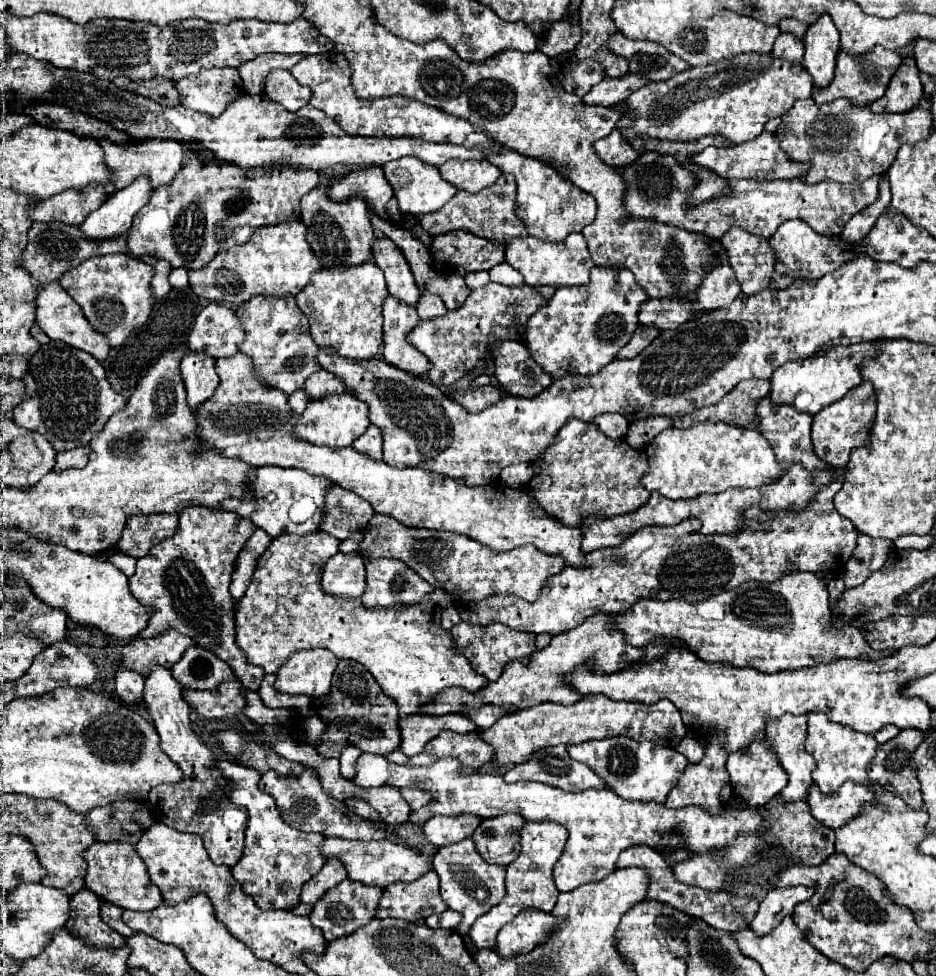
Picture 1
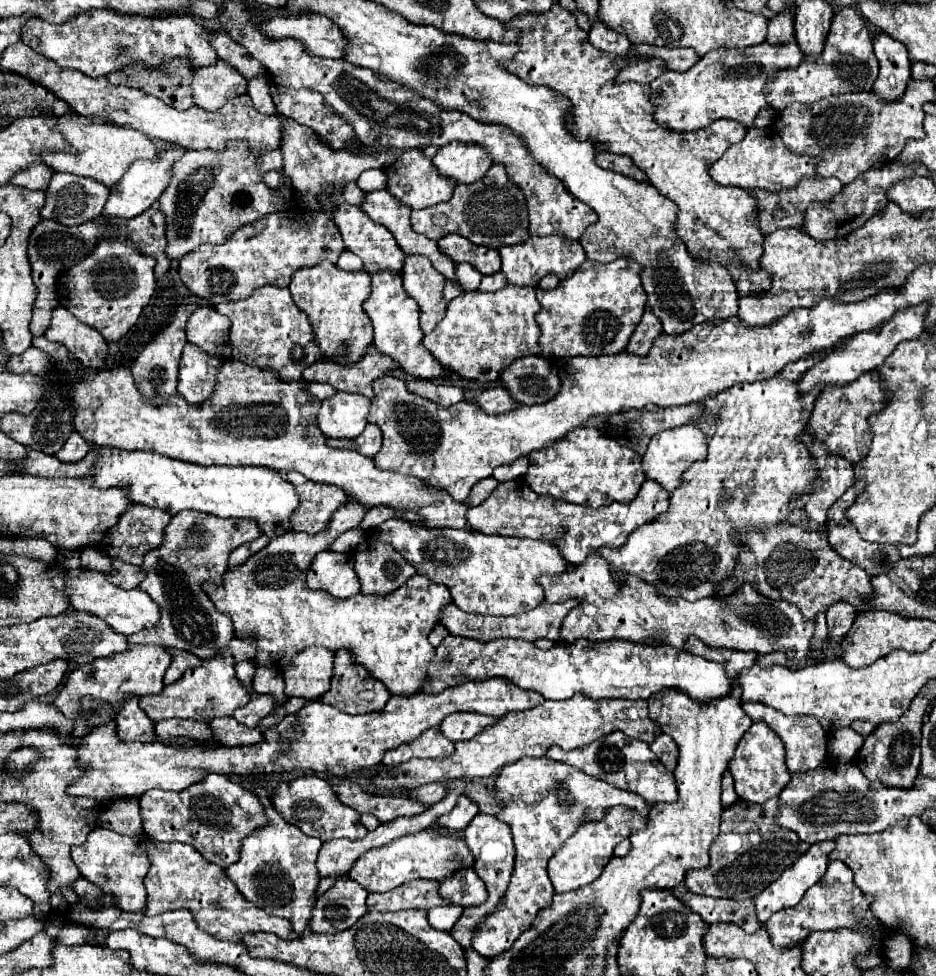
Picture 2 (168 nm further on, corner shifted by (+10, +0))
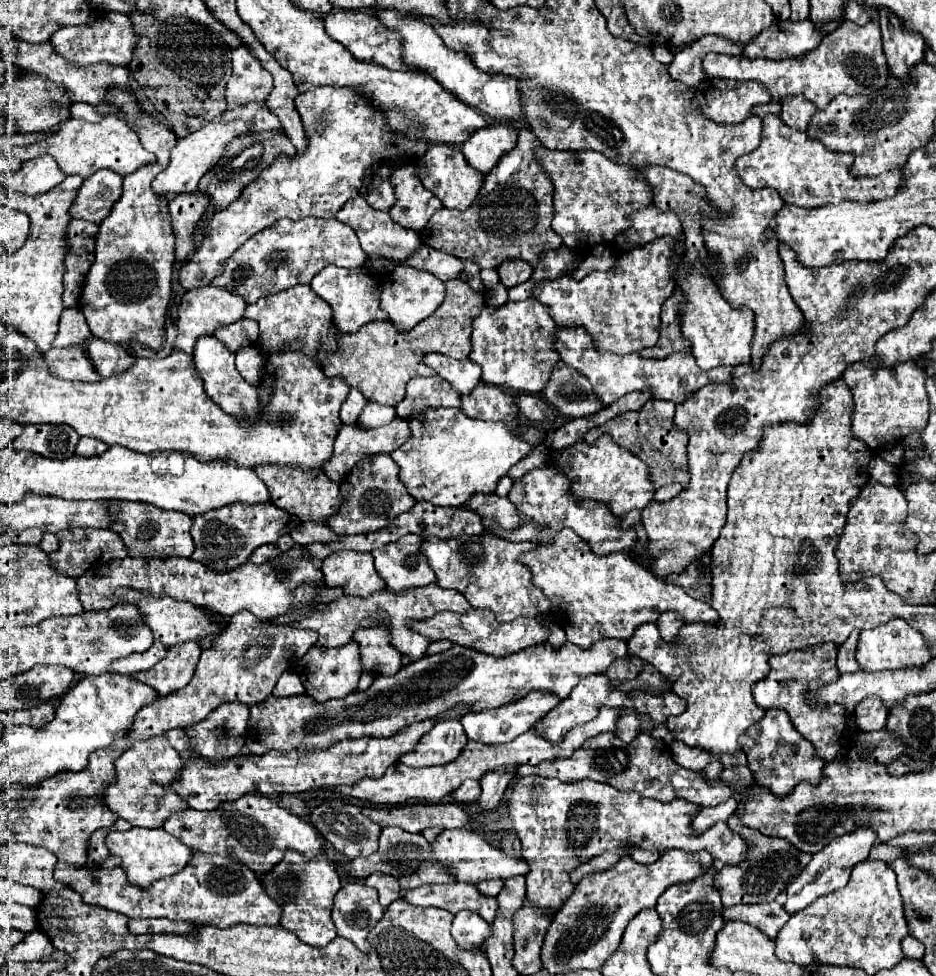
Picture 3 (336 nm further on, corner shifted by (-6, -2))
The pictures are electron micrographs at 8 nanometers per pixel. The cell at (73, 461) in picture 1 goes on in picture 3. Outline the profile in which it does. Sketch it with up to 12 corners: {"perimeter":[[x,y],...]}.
{"perimeter":[[84,437],[76,455],[92,457],[104,453],[108,445],[94,437]]}

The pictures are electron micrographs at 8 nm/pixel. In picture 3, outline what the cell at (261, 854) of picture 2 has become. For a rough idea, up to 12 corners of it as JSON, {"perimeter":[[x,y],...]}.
{"perimeter":[[286,851],[262,875],[282,925],[302,943],[336,937],[340,879],[326,855]]}

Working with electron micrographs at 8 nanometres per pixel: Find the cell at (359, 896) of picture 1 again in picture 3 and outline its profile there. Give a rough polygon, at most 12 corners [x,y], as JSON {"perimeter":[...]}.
{"perimeter":[[344,885],[332,907],[338,937],[368,953],[382,919],[378,891]]}

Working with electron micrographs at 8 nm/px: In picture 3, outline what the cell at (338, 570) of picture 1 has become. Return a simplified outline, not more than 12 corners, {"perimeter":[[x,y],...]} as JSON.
{"perimeter":[[334,553],[322,561],[328,587],[368,597],[386,589],[370,553]]}

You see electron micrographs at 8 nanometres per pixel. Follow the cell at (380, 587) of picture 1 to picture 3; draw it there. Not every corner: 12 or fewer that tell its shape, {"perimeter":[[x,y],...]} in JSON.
{"perimeter":[[404,535],[374,549],[376,571],[400,593],[436,581],[420,553]]}

